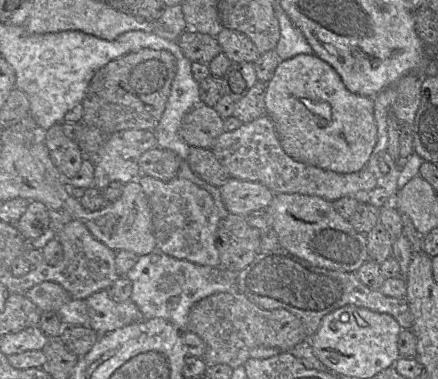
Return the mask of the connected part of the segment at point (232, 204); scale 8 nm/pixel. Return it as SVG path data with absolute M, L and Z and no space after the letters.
M232 177L219 187L219 191L228 212L242 216L267 209L275 195L274 192L259 182Z

